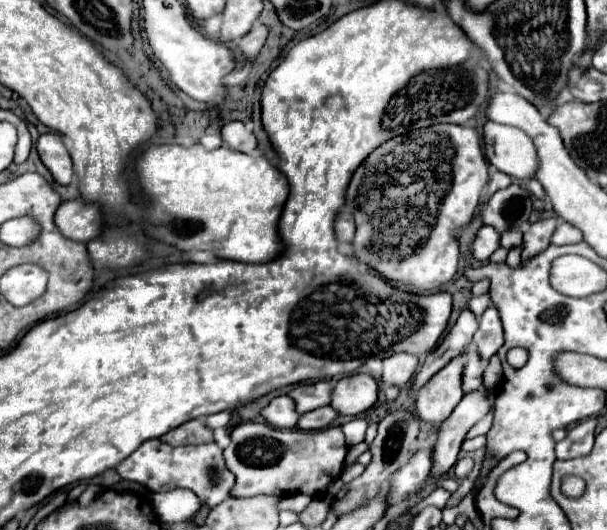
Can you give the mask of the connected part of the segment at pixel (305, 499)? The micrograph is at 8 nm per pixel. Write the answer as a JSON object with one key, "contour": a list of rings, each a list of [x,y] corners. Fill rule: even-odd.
{"contour":[[[302,493],[290,494],[283,496],[278,502],[278,509],[291,510],[297,514],[300,514],[312,501],[313,497],[309,495],[304,495]]]}

